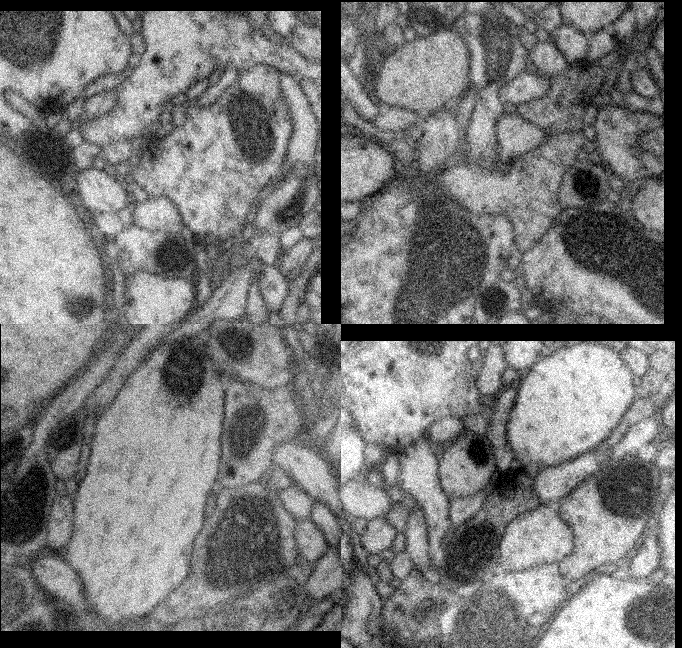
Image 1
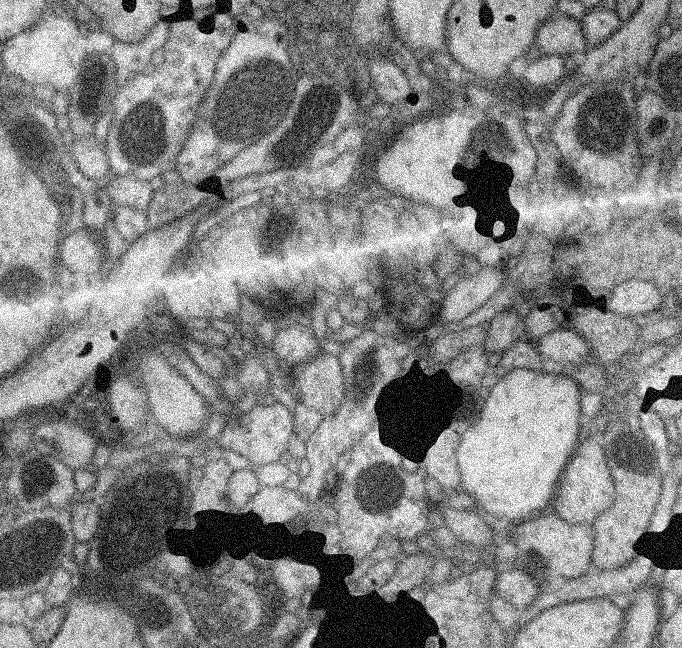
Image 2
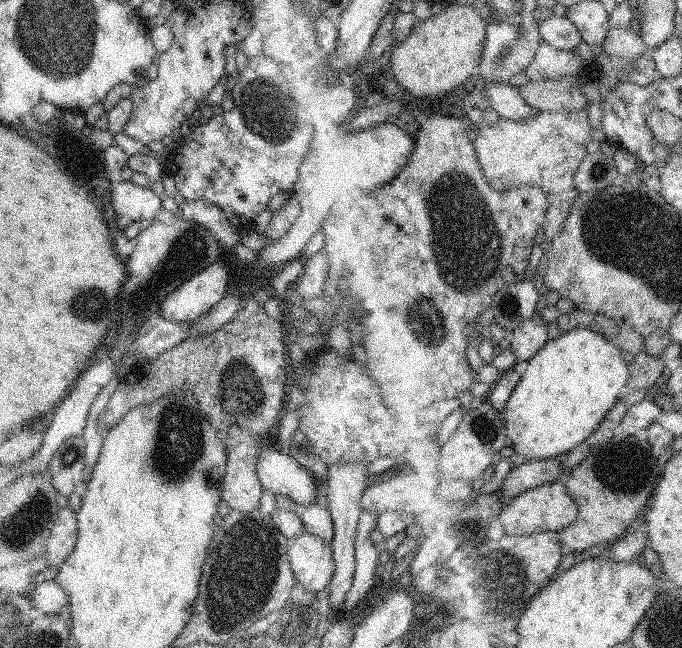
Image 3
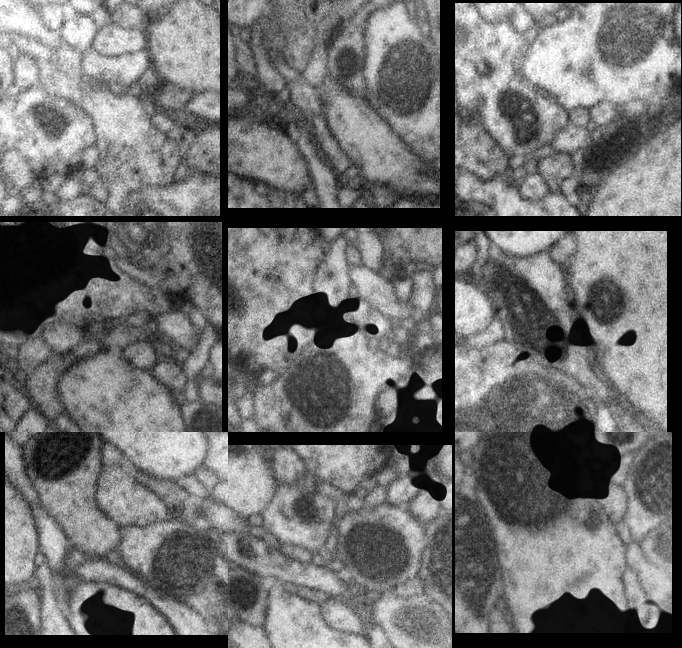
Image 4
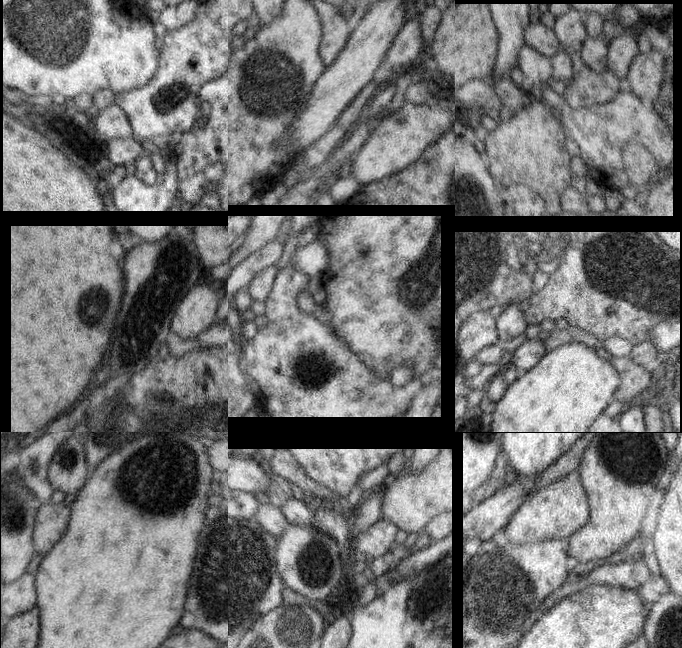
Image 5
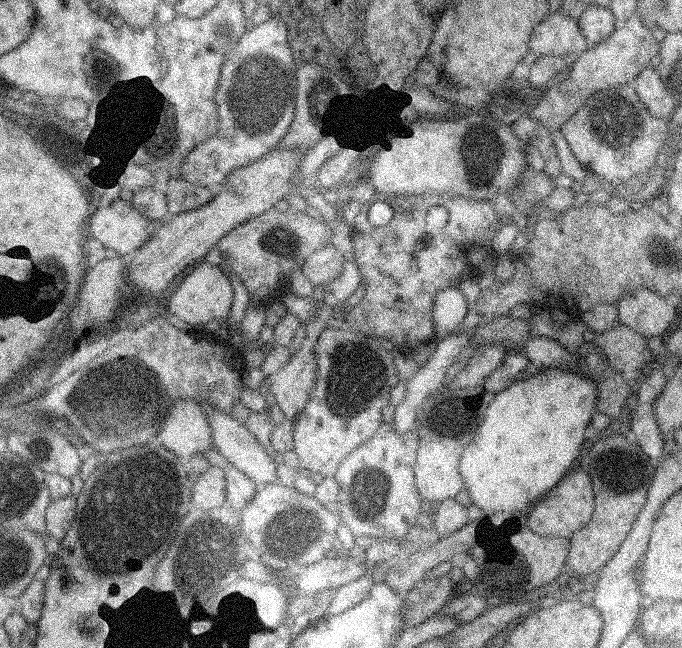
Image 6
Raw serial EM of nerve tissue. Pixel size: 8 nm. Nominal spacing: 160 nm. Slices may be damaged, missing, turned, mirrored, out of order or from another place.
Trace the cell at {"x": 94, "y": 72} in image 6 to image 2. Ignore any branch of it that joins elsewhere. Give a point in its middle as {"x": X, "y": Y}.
{"x": 91, "y": 93}

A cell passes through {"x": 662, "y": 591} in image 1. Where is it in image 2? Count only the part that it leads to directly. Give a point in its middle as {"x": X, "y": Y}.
{"x": 557, "y": 644}

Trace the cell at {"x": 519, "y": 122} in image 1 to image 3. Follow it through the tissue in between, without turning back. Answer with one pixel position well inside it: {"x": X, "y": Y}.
{"x": 504, "y": 97}

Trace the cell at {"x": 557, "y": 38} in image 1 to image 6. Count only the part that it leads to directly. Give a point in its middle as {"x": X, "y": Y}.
{"x": 596, "y": 23}

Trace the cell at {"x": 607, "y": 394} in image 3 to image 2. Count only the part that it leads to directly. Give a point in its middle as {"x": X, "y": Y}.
{"x": 530, "y": 420}

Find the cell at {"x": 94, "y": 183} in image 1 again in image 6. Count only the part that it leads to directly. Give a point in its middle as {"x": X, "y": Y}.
{"x": 122, "y": 230}

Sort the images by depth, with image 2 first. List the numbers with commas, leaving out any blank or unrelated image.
2, 6, 4, 5, 3, 1

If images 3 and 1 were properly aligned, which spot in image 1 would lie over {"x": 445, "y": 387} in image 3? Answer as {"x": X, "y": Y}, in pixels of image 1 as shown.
{"x": 431, "y": 401}

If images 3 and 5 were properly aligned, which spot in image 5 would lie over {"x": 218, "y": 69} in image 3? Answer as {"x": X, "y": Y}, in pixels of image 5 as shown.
{"x": 227, "y": 58}

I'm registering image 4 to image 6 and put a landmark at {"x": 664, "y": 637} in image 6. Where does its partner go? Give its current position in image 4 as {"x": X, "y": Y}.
{"x": 21, "y": 623}

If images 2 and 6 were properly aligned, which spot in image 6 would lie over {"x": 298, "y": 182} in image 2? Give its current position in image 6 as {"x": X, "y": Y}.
{"x": 314, "y": 183}

